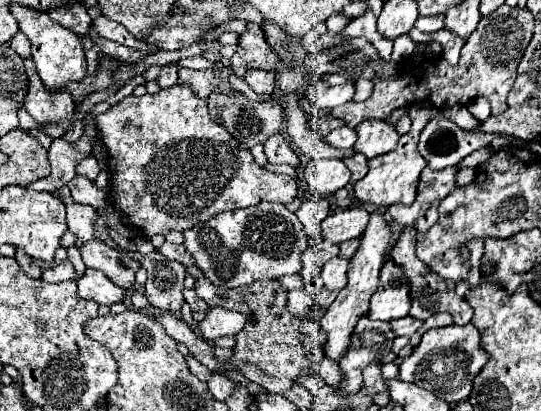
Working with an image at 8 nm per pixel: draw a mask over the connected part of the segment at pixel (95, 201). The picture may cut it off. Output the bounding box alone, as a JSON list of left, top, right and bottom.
[68,176,106,208]

